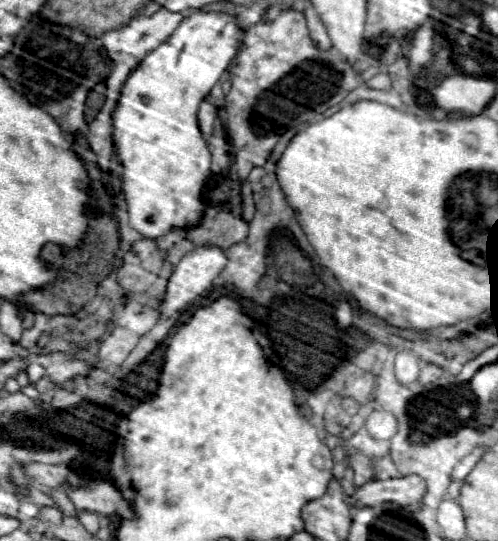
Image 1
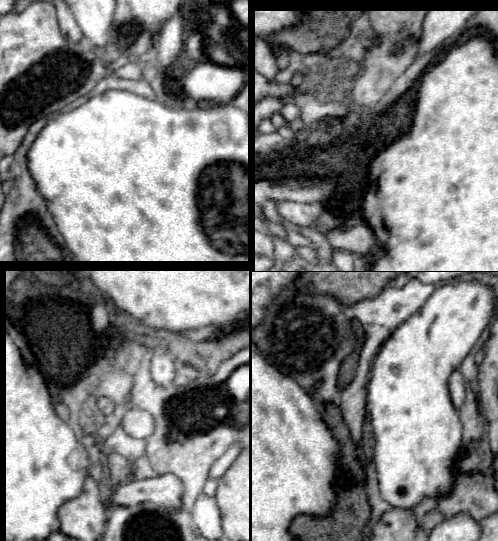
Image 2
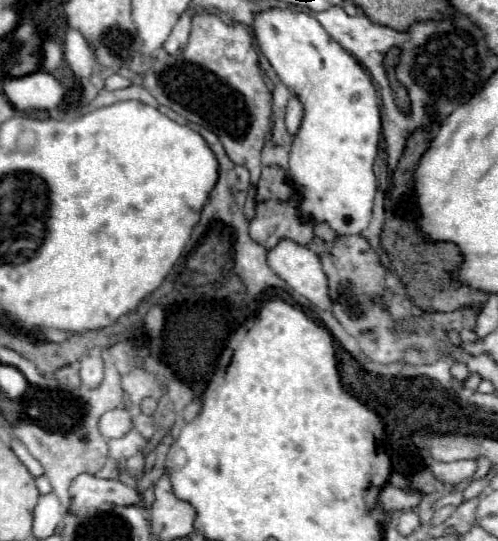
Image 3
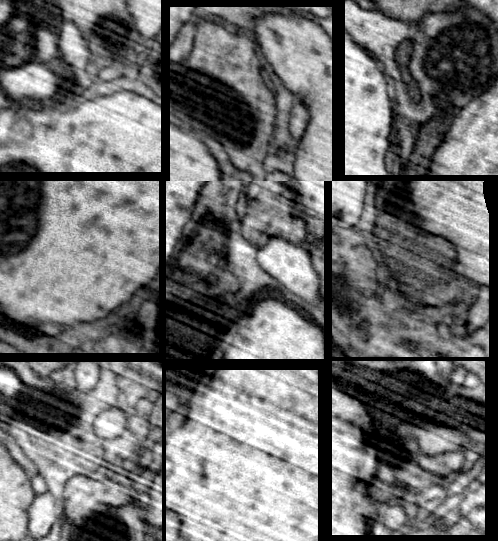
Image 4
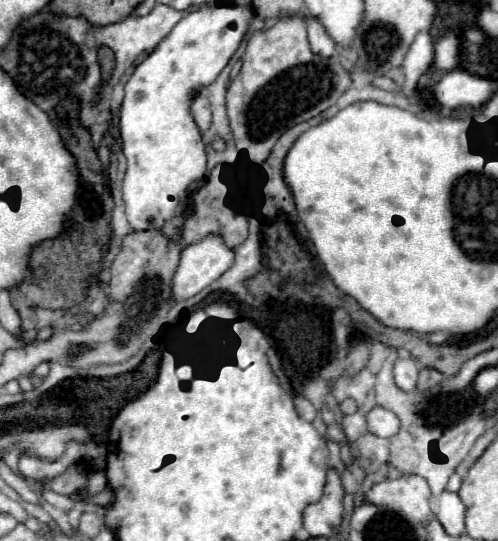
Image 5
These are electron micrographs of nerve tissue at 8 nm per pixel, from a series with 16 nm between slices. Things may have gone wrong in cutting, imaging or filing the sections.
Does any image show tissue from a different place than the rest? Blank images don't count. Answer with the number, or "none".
none

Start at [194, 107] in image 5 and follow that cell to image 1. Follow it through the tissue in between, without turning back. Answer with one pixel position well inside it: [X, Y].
[207, 115]

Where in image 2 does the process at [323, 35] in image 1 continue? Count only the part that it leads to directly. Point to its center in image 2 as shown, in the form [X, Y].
[71, 30]

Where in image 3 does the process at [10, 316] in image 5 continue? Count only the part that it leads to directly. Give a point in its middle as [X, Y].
[486, 322]

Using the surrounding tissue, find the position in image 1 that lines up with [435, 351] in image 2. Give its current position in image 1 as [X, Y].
[183, 79]

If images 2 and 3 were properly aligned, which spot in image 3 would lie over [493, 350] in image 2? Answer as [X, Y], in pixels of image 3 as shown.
[256, 78]

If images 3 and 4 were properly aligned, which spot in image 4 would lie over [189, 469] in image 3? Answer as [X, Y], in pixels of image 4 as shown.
[174, 477]

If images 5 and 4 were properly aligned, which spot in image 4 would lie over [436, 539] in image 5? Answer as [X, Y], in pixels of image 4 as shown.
[56, 540]

